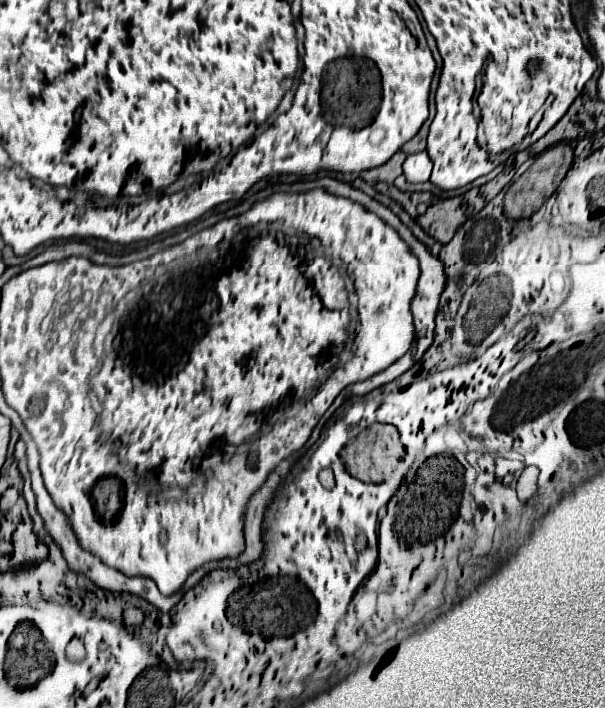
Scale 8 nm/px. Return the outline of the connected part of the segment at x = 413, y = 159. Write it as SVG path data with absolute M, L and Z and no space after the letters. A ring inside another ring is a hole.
M427 151L409 155L403 163L403 175L409 183L425 183L431 177L431 157Z

